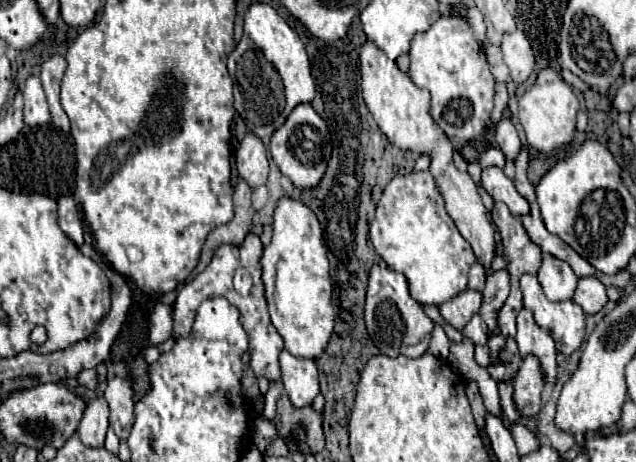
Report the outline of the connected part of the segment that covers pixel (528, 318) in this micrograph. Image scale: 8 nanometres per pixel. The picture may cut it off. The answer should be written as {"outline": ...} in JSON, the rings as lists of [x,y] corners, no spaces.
{"outline":[[[525,308],[517,316],[517,336],[515,336],[515,340],[519,344],[519,354],[523,358],[527,354],[533,354],[533,356],[539,358],[545,382],[549,386],[553,386],[555,378],[557,378],[557,362],[555,362],[557,350],[555,350],[555,342],[553,342],[553,338],[547,332],[543,332],[535,324],[533,314],[529,310],[525,310]]]}

